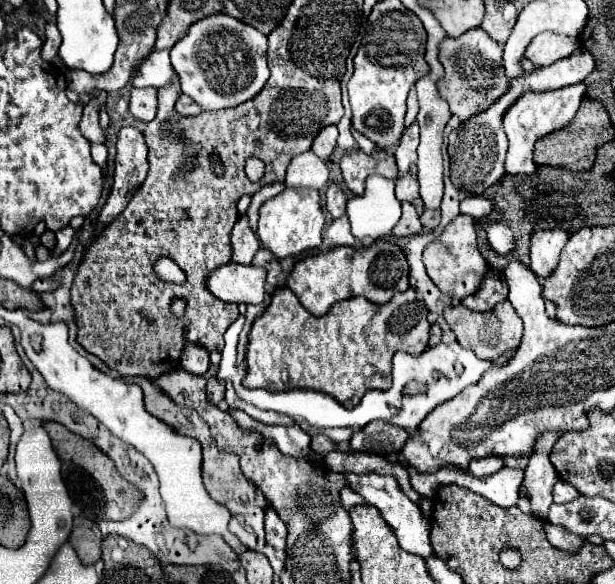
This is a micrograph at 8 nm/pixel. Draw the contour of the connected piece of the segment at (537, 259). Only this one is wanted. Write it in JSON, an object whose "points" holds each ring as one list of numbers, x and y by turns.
{"points":[[536,231,530,241,530,269,540,279,548,279,558,267,560,253,568,241,564,231]]}

